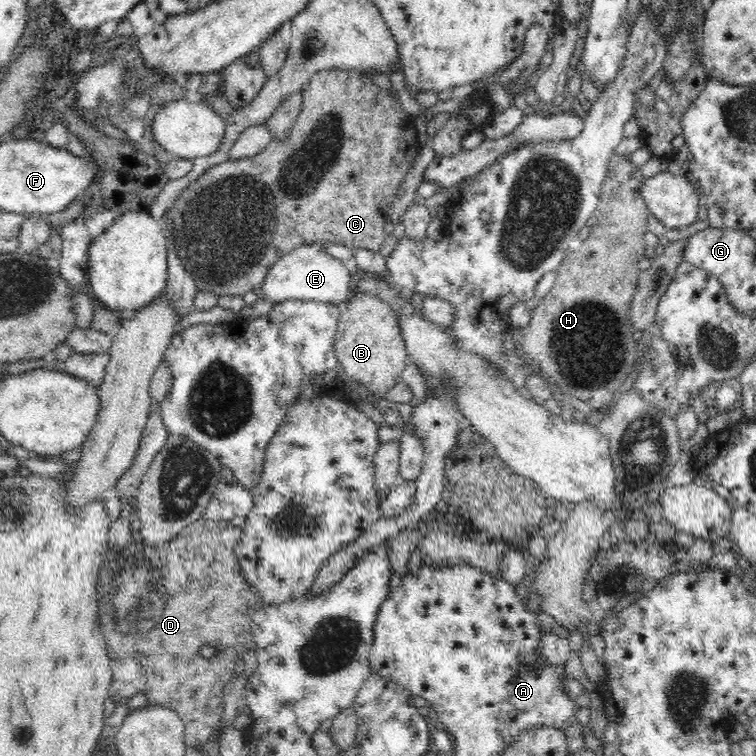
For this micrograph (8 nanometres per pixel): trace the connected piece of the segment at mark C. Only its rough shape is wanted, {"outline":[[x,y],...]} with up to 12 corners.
{"outline":[[365,73],[169,208],[198,290],[260,293],[302,244],[379,251],[421,149]]}

